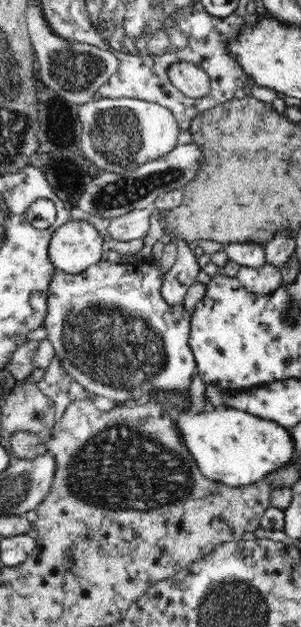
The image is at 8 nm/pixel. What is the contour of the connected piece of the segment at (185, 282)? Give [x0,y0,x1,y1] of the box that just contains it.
[161,238,200,306]

